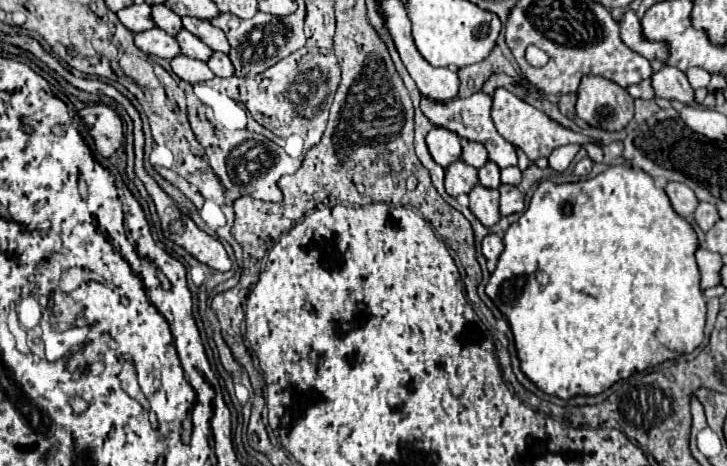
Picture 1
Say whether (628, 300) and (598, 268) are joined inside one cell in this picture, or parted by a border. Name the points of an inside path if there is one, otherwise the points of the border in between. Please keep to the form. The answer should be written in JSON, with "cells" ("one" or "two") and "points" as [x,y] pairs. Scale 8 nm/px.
{"cells":"one","points":[[620,285]]}

